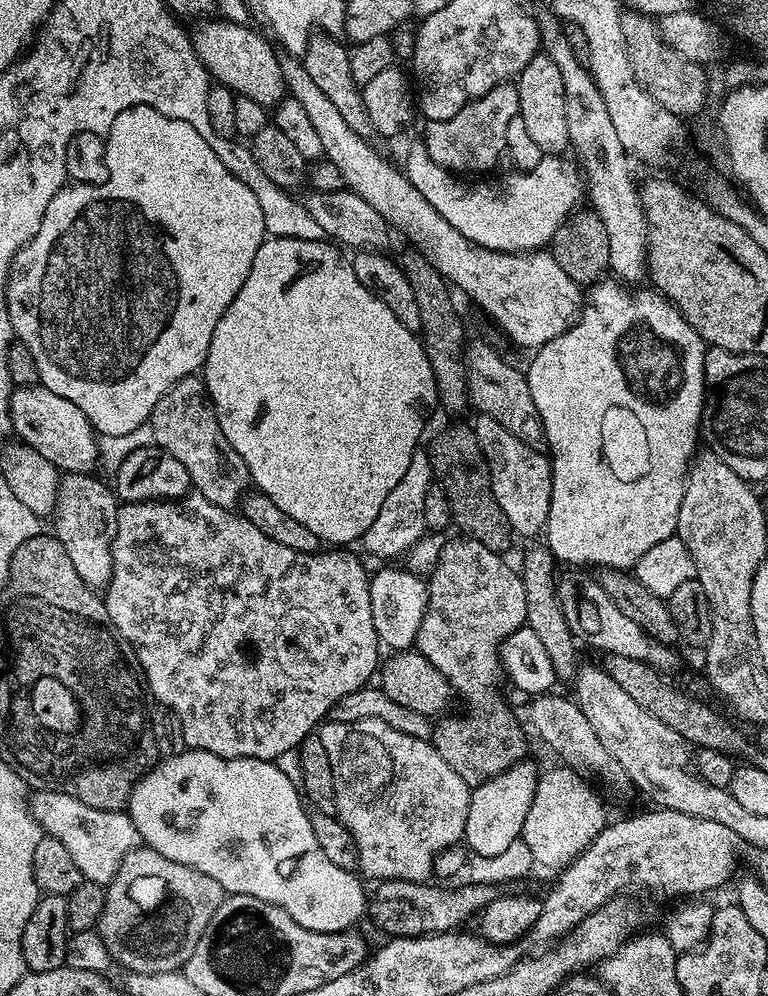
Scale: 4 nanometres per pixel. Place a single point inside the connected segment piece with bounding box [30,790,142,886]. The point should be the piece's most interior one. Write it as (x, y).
(97, 840)

